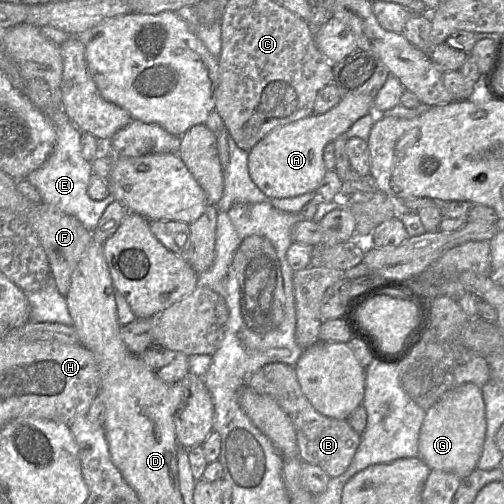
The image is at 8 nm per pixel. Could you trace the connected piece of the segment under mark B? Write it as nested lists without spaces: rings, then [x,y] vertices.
[[[279,362],[266,364],[249,377],[247,385],[270,396],[288,415],[296,431],[299,458],[303,462],[319,466],[330,477],[345,473],[359,448],[361,434],[347,420],[326,417],[316,411],[303,394],[293,366]]]

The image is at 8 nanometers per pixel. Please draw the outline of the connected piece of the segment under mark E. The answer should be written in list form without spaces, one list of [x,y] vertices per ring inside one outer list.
[[[45,110],[45,115],[55,126],[56,146],[46,162],[30,173],[26,180],[39,191],[42,202],[53,205],[64,213],[74,216],[85,228],[92,232],[107,206],[116,199],[111,193],[101,201],[92,200],[88,196],[87,188],[93,170],[92,163],[85,160],[81,154],[82,132],[62,110]]]

